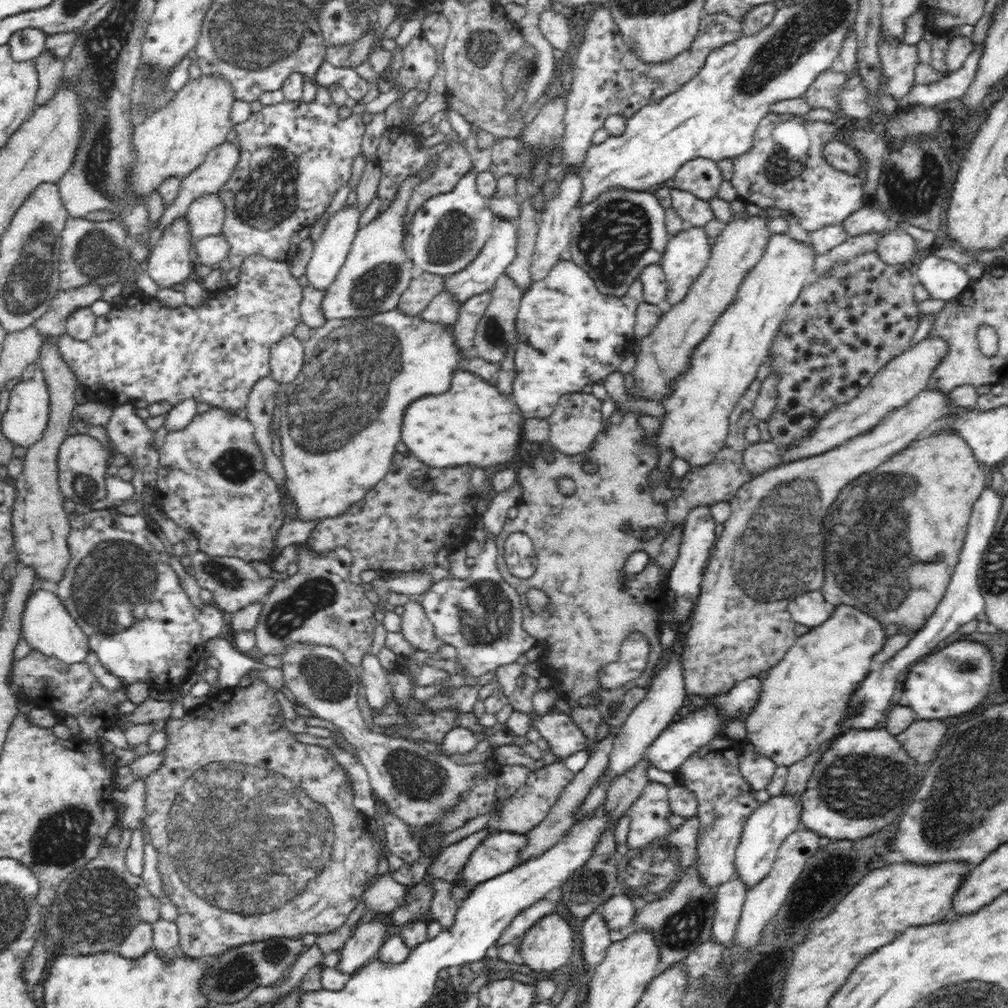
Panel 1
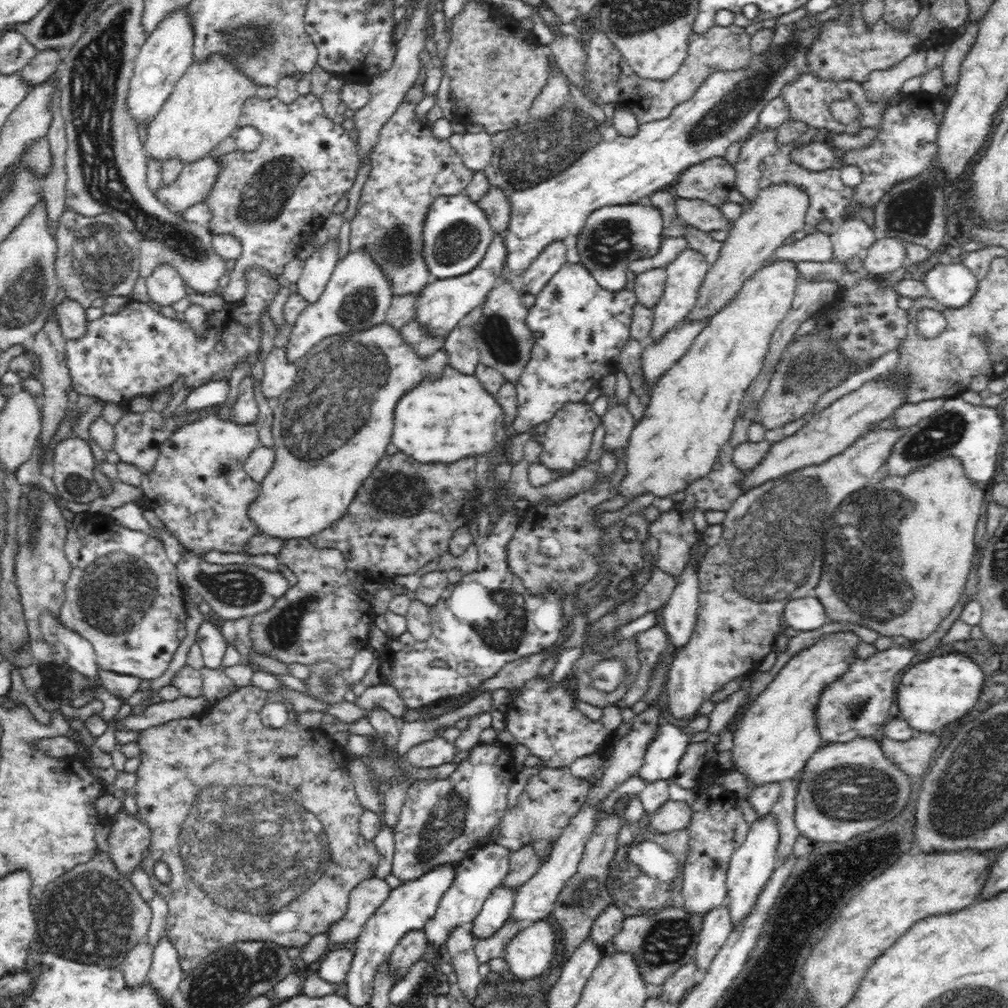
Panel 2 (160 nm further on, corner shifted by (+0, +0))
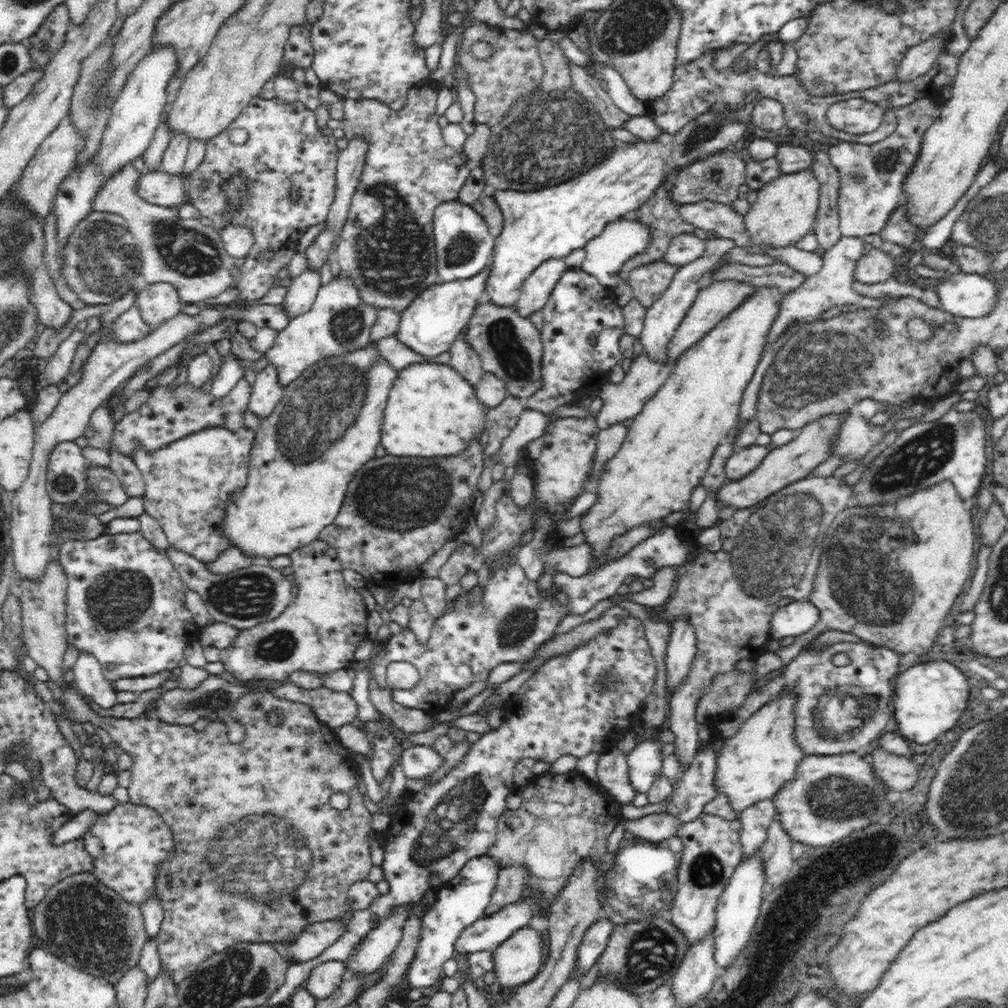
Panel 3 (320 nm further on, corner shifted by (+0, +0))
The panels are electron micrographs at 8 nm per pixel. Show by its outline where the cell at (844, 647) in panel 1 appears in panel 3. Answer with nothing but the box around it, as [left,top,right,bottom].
[713,695,804,816]

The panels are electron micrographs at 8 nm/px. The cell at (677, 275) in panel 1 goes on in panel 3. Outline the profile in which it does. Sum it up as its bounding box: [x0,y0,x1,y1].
[637,242,723,362]

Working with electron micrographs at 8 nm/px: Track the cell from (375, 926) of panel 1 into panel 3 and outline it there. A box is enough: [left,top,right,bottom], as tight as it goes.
[304,962,347,1002]

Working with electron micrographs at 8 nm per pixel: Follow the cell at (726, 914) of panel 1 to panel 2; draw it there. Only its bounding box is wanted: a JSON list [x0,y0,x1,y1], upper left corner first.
[692,904,732,981]

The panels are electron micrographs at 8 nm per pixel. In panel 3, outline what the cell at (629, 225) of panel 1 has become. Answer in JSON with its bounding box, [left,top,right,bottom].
[580,215,650,289]

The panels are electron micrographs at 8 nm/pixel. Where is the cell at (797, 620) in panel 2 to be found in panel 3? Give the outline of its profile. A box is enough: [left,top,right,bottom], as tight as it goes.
[770,599,818,641]

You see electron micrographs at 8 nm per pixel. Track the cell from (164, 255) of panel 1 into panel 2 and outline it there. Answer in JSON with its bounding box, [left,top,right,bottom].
[147,265,188,306]

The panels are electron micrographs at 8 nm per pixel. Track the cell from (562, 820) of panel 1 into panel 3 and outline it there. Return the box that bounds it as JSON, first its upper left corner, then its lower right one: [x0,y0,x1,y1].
[484,866,528,917]

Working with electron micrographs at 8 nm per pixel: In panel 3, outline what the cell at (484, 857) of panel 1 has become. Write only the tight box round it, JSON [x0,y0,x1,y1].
[404,855,498,989]

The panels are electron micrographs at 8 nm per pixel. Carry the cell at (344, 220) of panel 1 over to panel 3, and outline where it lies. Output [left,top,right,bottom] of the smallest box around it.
[282,269,320,322]

